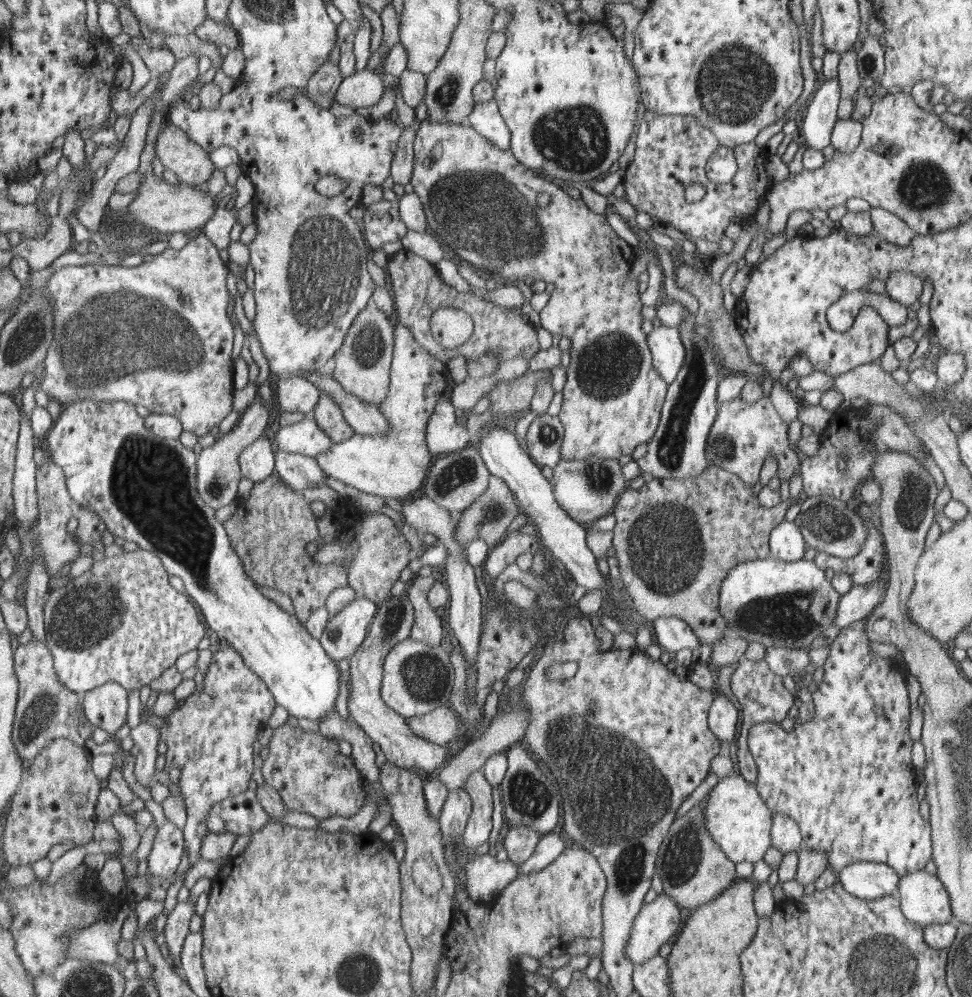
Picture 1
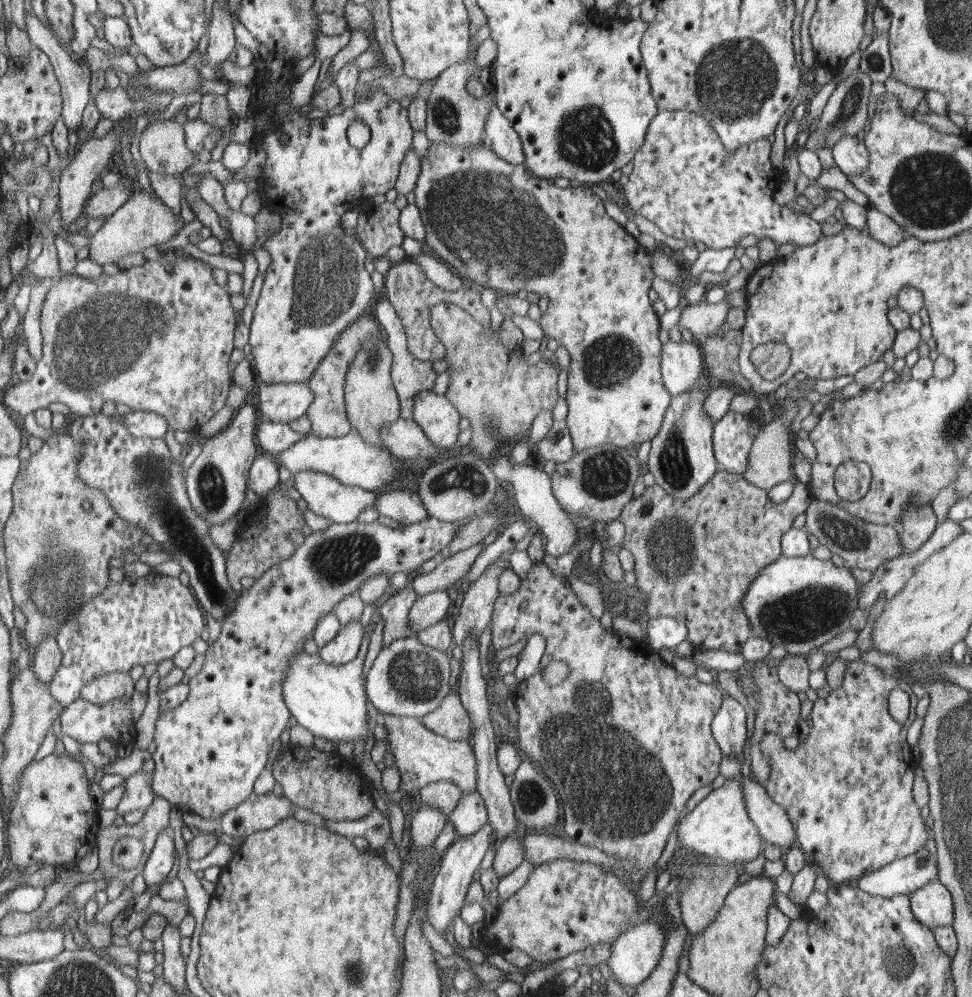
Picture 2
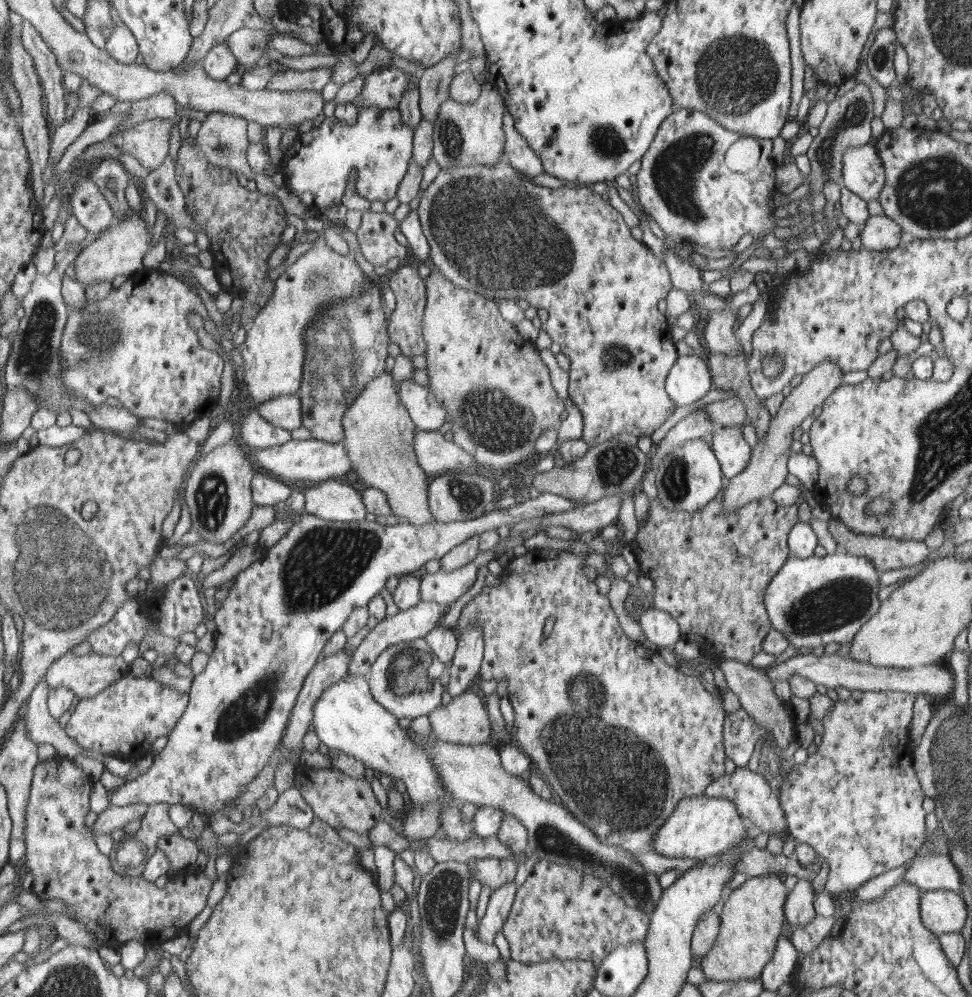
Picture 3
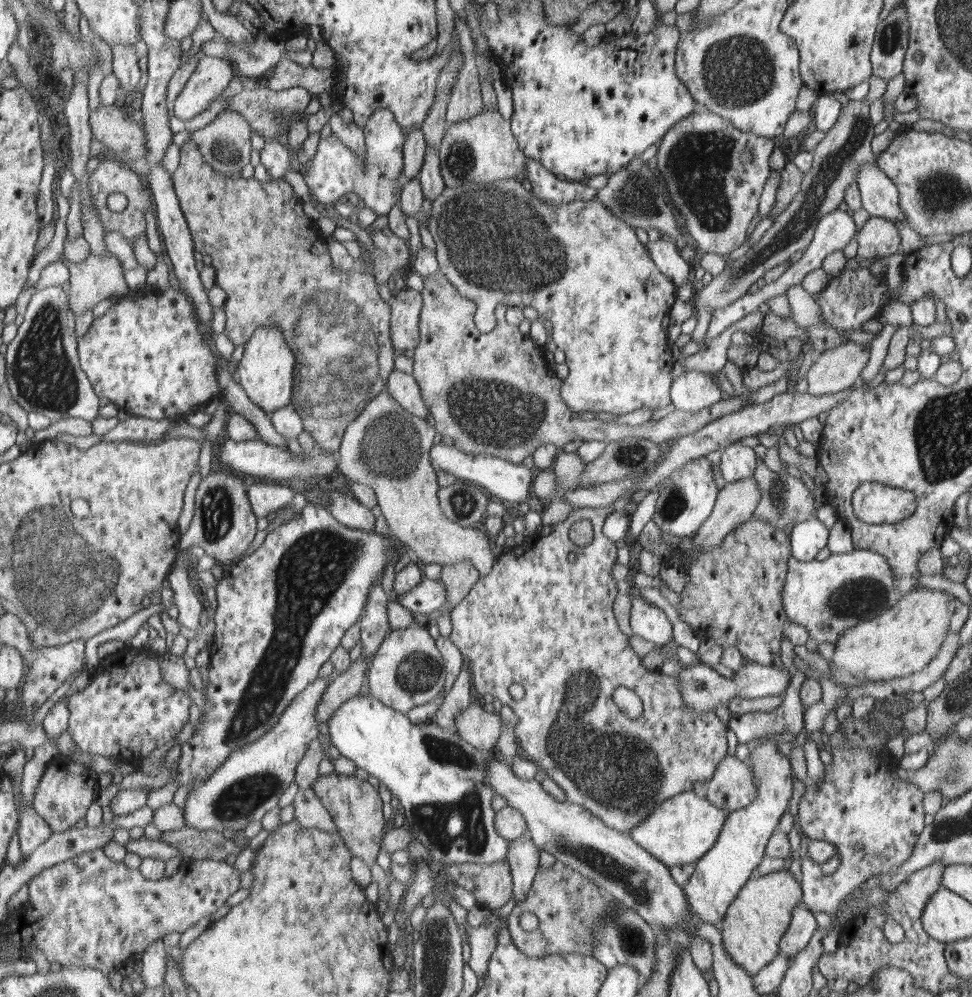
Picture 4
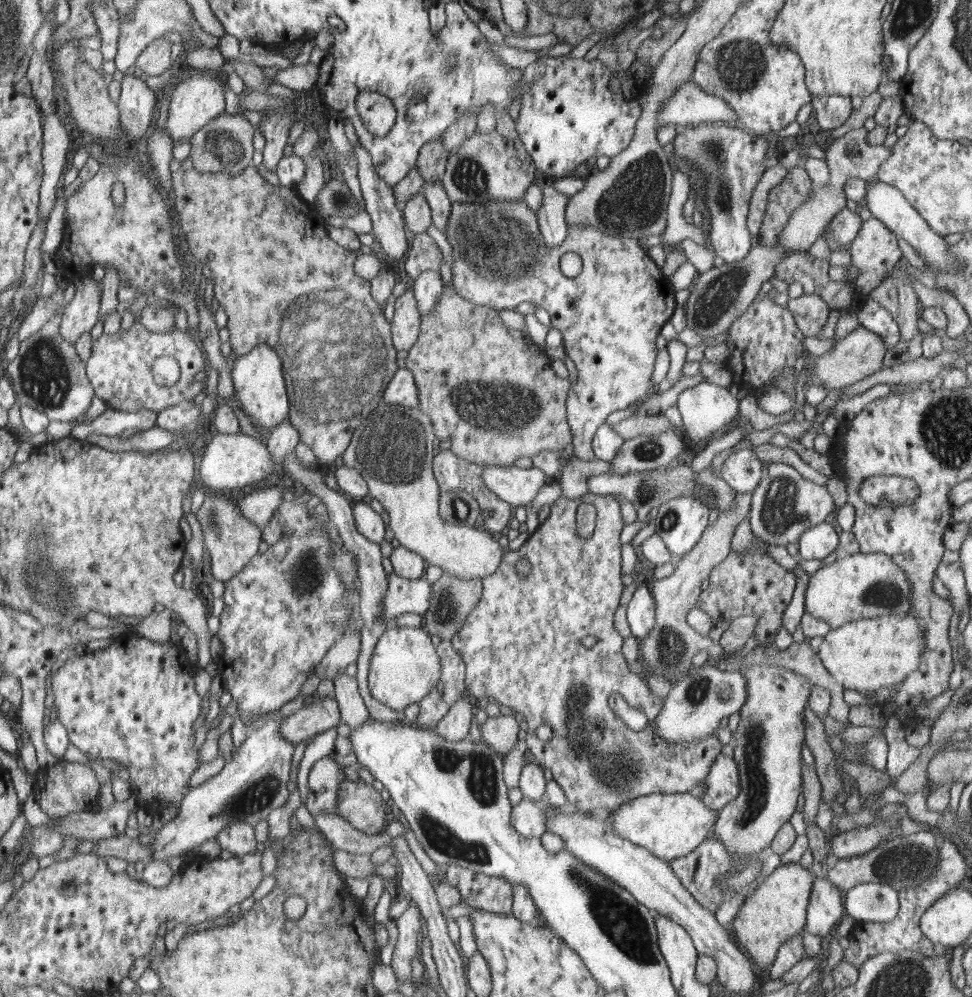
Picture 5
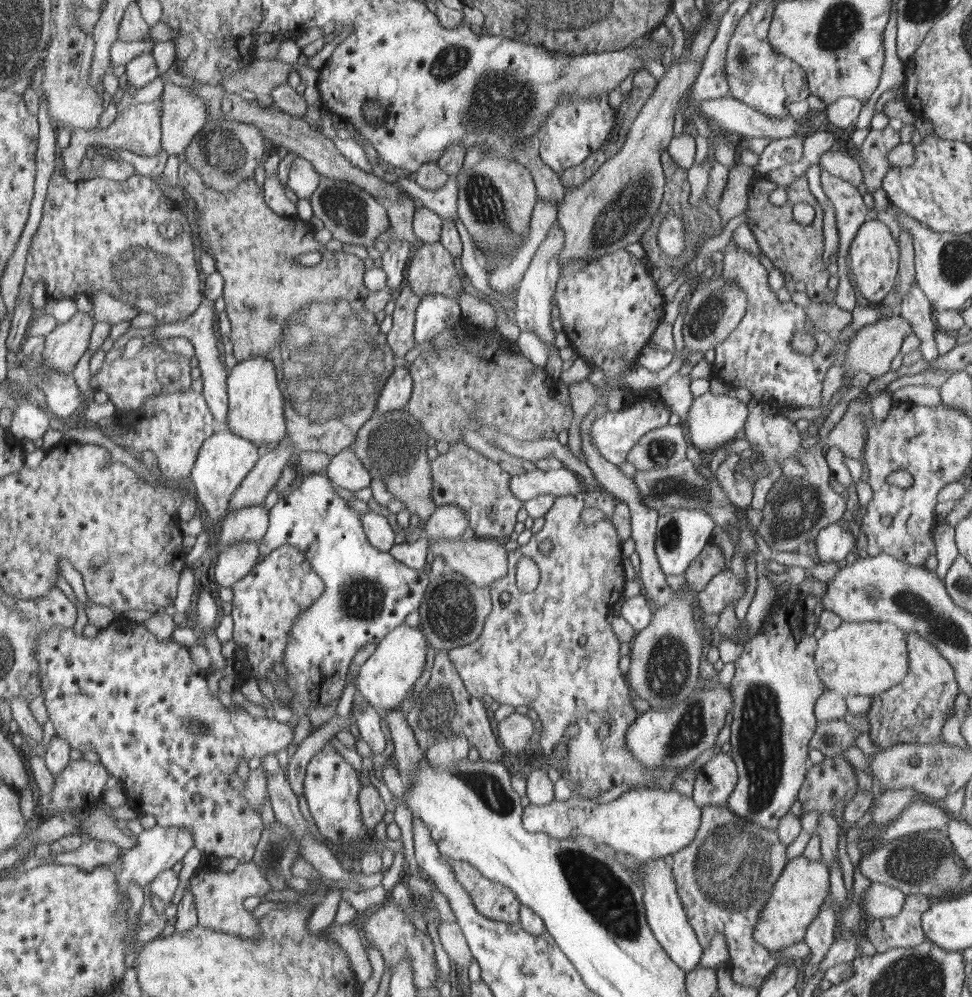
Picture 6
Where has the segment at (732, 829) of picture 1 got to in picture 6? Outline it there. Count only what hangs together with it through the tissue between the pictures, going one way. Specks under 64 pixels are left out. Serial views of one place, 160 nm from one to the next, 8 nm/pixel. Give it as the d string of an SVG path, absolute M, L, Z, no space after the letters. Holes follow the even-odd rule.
M642 787L632 788L606 804L574 795L568 800L554 800L544 806L530 803L524 807L523 821L526 829L532 833L548 833L557 839L588 836L602 850L630 855L638 863L645 863L670 858L690 845L702 821L702 807L693 797L674 789Z

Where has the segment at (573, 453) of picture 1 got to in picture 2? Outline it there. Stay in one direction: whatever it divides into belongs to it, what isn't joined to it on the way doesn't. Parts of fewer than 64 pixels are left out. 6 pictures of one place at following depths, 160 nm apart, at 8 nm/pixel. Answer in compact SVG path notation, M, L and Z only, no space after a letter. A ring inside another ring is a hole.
M430 143L427 150L429 150L428 154L420 159L420 175L413 191L425 227L428 248L436 254L438 259L442 258L440 260L446 262L455 273L477 286L488 286L511 295L520 294L520 290L535 291L535 294L540 297L549 298L549 307L545 313L541 314L539 325L548 339L557 340L570 355L566 391L568 415L565 422L569 428L575 452L579 453L587 448L608 443L612 443L616 447L630 448L631 444L641 445L643 442L651 441L659 434L673 396L663 382L661 366L663 346L662 342L658 340L660 322L658 322L658 316L654 314L655 310L650 304L650 296L648 296L648 290L652 288L654 272L652 272L652 258L650 258L650 254L646 258L644 246L640 248L638 242L628 232L624 232L625 228L622 228L620 224L614 224L614 220L606 214L600 196L594 194L588 185L574 184L565 188L556 186L556 182L553 180L536 177L532 170L527 170L525 164L512 165L512 162L500 158L487 143L478 143L474 149L464 149L464 147L446 143Z

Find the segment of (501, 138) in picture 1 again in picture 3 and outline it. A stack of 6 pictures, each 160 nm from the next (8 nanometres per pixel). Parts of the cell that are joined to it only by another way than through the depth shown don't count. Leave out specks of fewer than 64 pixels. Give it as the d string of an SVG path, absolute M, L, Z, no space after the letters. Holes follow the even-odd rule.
M506 110L503 117L504 136L504 157L520 173L528 174L528 177L537 177L544 174L540 158L528 147L526 140L516 133L512 116Z

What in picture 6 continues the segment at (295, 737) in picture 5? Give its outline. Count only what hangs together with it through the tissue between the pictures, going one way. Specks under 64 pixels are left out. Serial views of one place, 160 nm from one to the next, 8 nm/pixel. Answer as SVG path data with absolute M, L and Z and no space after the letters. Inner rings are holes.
M119 617L106 629L99 630L94 638L87 638L76 634L72 627L63 627L54 625L46 634L38 640L36 646L36 660L39 662L39 673L42 678L44 704L48 709L50 722L54 727L55 734L63 738L71 748L86 752L94 751L100 757L101 763L105 769L117 778L121 788L126 795L126 803L137 814L144 812L154 816L160 827L177 826L178 828L189 828L195 839L195 847L202 853L202 856L214 855L215 857L234 857L240 863L253 861L256 853L256 844L262 834L262 820L260 814L254 812L249 805L247 798L234 789L228 783L230 776L236 772L236 767L242 760L248 760L250 763L263 758L267 754L278 753L292 744L292 724L280 724L276 719L258 719L252 718L245 710L240 710L239 706L222 706L214 694L210 694L206 676L204 672L190 660L190 654L186 648L180 648L180 644L174 644L174 641L164 639L158 640L144 624L132 624L127 618Z

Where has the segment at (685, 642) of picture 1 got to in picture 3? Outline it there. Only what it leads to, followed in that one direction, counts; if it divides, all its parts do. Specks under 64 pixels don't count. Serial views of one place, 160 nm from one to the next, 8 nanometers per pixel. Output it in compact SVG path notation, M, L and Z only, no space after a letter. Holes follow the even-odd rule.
M655 607L642 614L638 625L642 627L644 637L658 648L674 646L682 639L679 625L674 618L668 612Z

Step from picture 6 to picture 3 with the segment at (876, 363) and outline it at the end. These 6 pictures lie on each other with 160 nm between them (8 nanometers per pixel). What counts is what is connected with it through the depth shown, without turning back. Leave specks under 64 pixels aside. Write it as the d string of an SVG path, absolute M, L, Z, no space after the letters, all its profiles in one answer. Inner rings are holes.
M830 359L822 361L804 375L802 382L792 389L787 399L782 401L776 417L769 423L767 435L756 444L755 452L753 452L747 468L738 476L729 479L728 486L724 487L723 510L739 510L749 502L770 497L777 488L785 483L788 474L787 462L791 455L792 433L807 416L814 412L814 408L818 408L826 398L842 385L842 379L846 375L840 371L841 368L836 361Z

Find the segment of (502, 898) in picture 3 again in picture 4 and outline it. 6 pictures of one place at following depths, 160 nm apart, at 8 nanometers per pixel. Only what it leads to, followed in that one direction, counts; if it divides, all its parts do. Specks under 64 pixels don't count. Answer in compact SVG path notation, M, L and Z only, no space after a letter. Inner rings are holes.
M492 915L490 920L492 923L488 925L483 923L478 928L468 928L471 955L467 963L474 970L476 976L480 978L480 981L487 973L491 954L498 942L499 926L504 918L498 919Z

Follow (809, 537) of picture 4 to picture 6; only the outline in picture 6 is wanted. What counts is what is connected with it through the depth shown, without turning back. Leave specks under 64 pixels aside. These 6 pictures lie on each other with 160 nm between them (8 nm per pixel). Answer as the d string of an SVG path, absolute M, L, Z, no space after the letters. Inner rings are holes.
M832 523L813 534L812 538L816 540L817 555L822 563L838 562L843 565L857 542L857 532L845 530L837 523Z

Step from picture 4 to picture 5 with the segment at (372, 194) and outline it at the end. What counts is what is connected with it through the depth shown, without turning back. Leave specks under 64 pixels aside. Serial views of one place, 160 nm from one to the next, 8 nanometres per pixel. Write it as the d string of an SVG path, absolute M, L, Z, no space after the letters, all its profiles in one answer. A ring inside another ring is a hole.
M368 90L356 97L356 111L366 130L378 138L386 138L391 133L398 117L398 111L390 99Z

